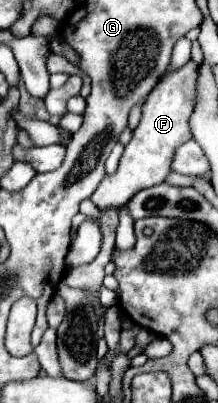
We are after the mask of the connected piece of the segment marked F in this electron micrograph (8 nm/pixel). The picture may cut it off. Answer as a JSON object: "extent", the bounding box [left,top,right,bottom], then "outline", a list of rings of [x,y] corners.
{"extent":[90,61,196,209],"outline":[[[188,61],[182,69],[166,75],[148,95],[148,101],[142,109],[142,119],[138,127],[134,129],[134,135],[130,143],[126,145],[120,165],[116,173],[104,175],[96,191],[92,193],[90,201],[98,209],[120,209],[136,191],[142,191],[144,187],[154,187],[166,179],[170,173],[170,163],[172,163],[172,151],[180,145],[192,139],[192,131],[188,125],[188,119],[194,109],[194,85],[196,85],[196,69],[192,61]]]}

